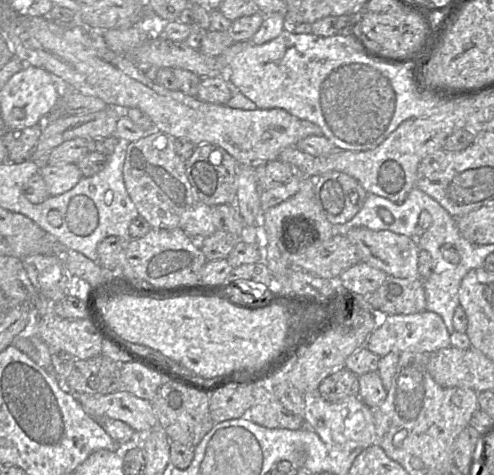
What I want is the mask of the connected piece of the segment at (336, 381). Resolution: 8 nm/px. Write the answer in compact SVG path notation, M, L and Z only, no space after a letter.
M341 367L326 377L319 385L318 395L325 401L335 403L349 396L358 396L359 380L356 374Z

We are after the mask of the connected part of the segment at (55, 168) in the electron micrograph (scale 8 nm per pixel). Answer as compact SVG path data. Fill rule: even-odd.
M40 164L38 173L50 196L58 196L71 190L83 177L77 164Z

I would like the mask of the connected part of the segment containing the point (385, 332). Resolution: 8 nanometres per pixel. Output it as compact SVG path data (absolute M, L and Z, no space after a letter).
M425 310L409 315L386 315L380 317L379 324L369 335L365 347L379 357L383 357L390 352L433 353L451 346L450 335L442 317L435 312Z

